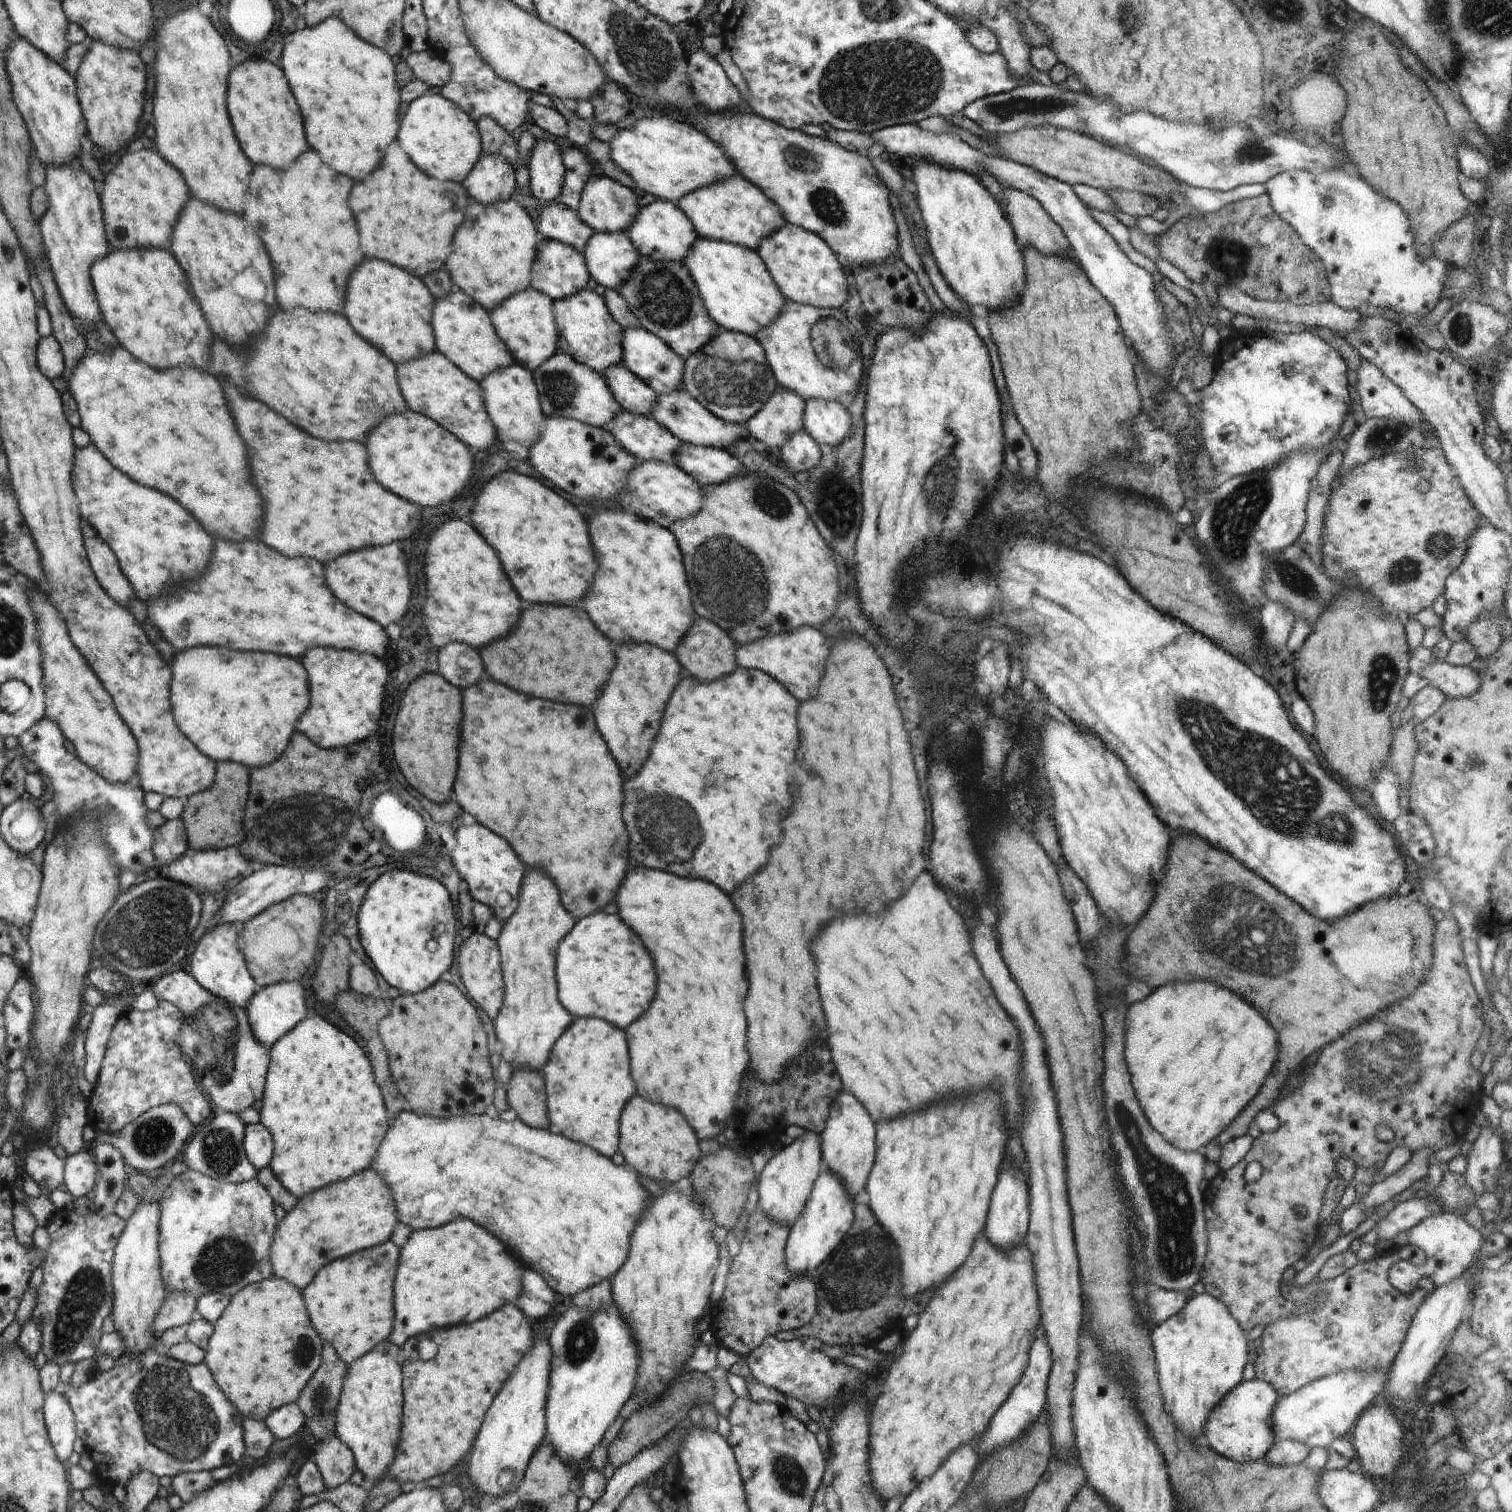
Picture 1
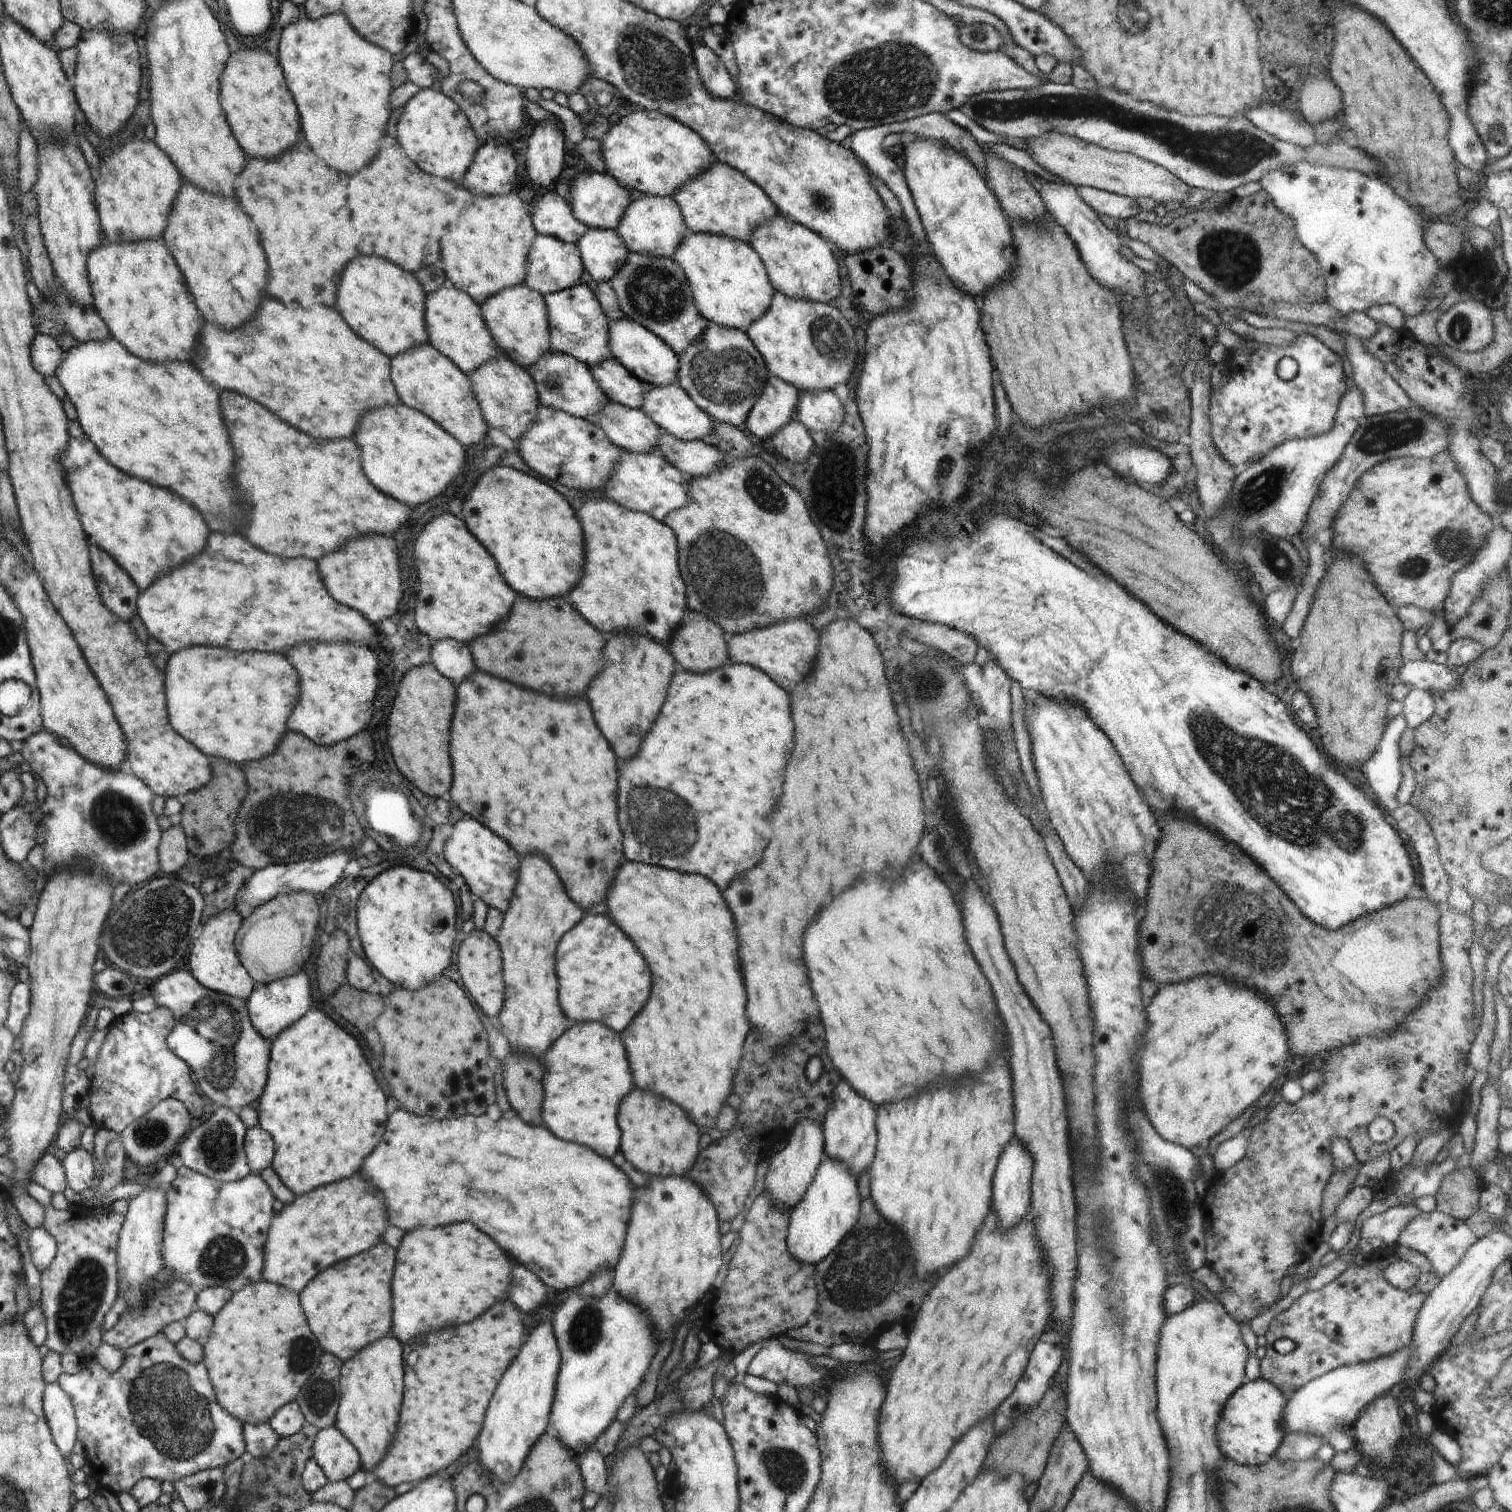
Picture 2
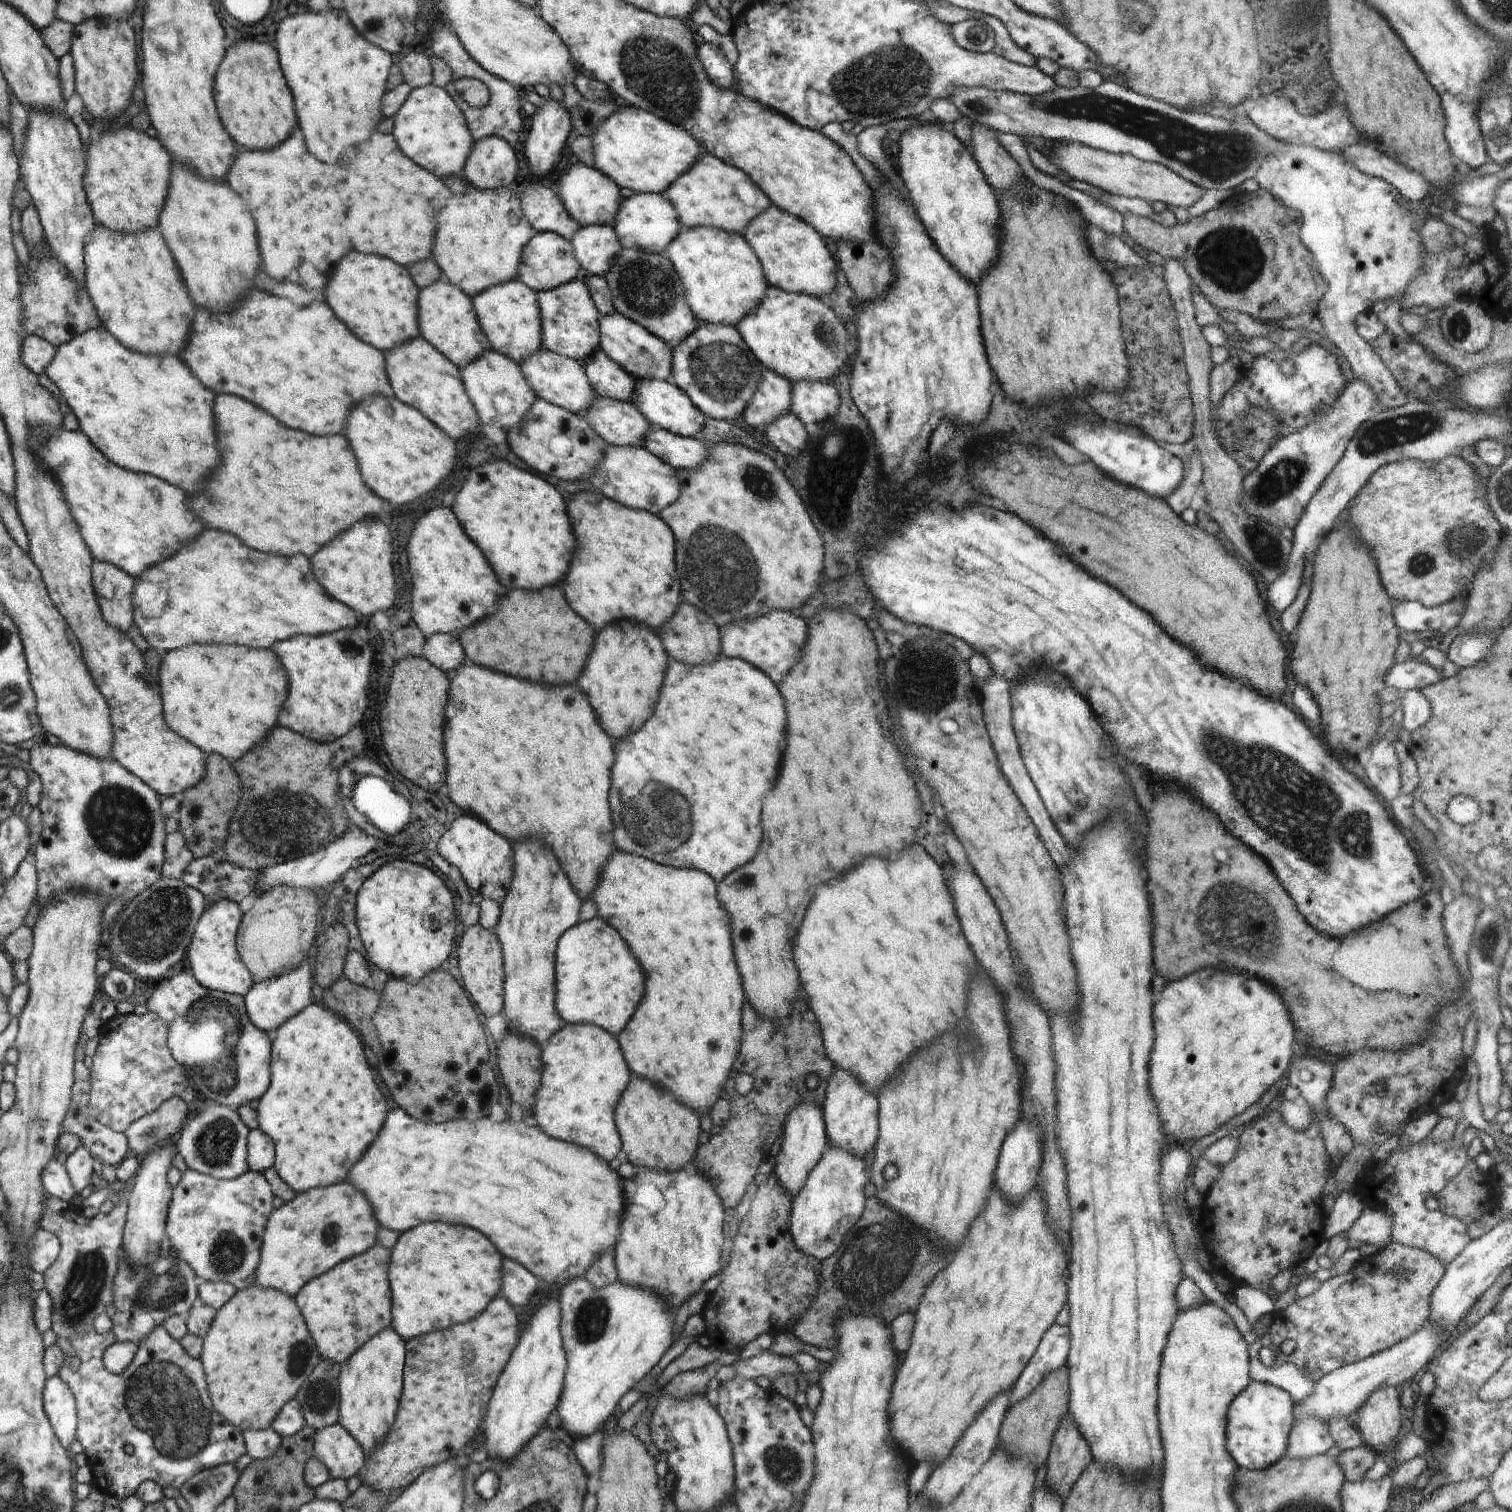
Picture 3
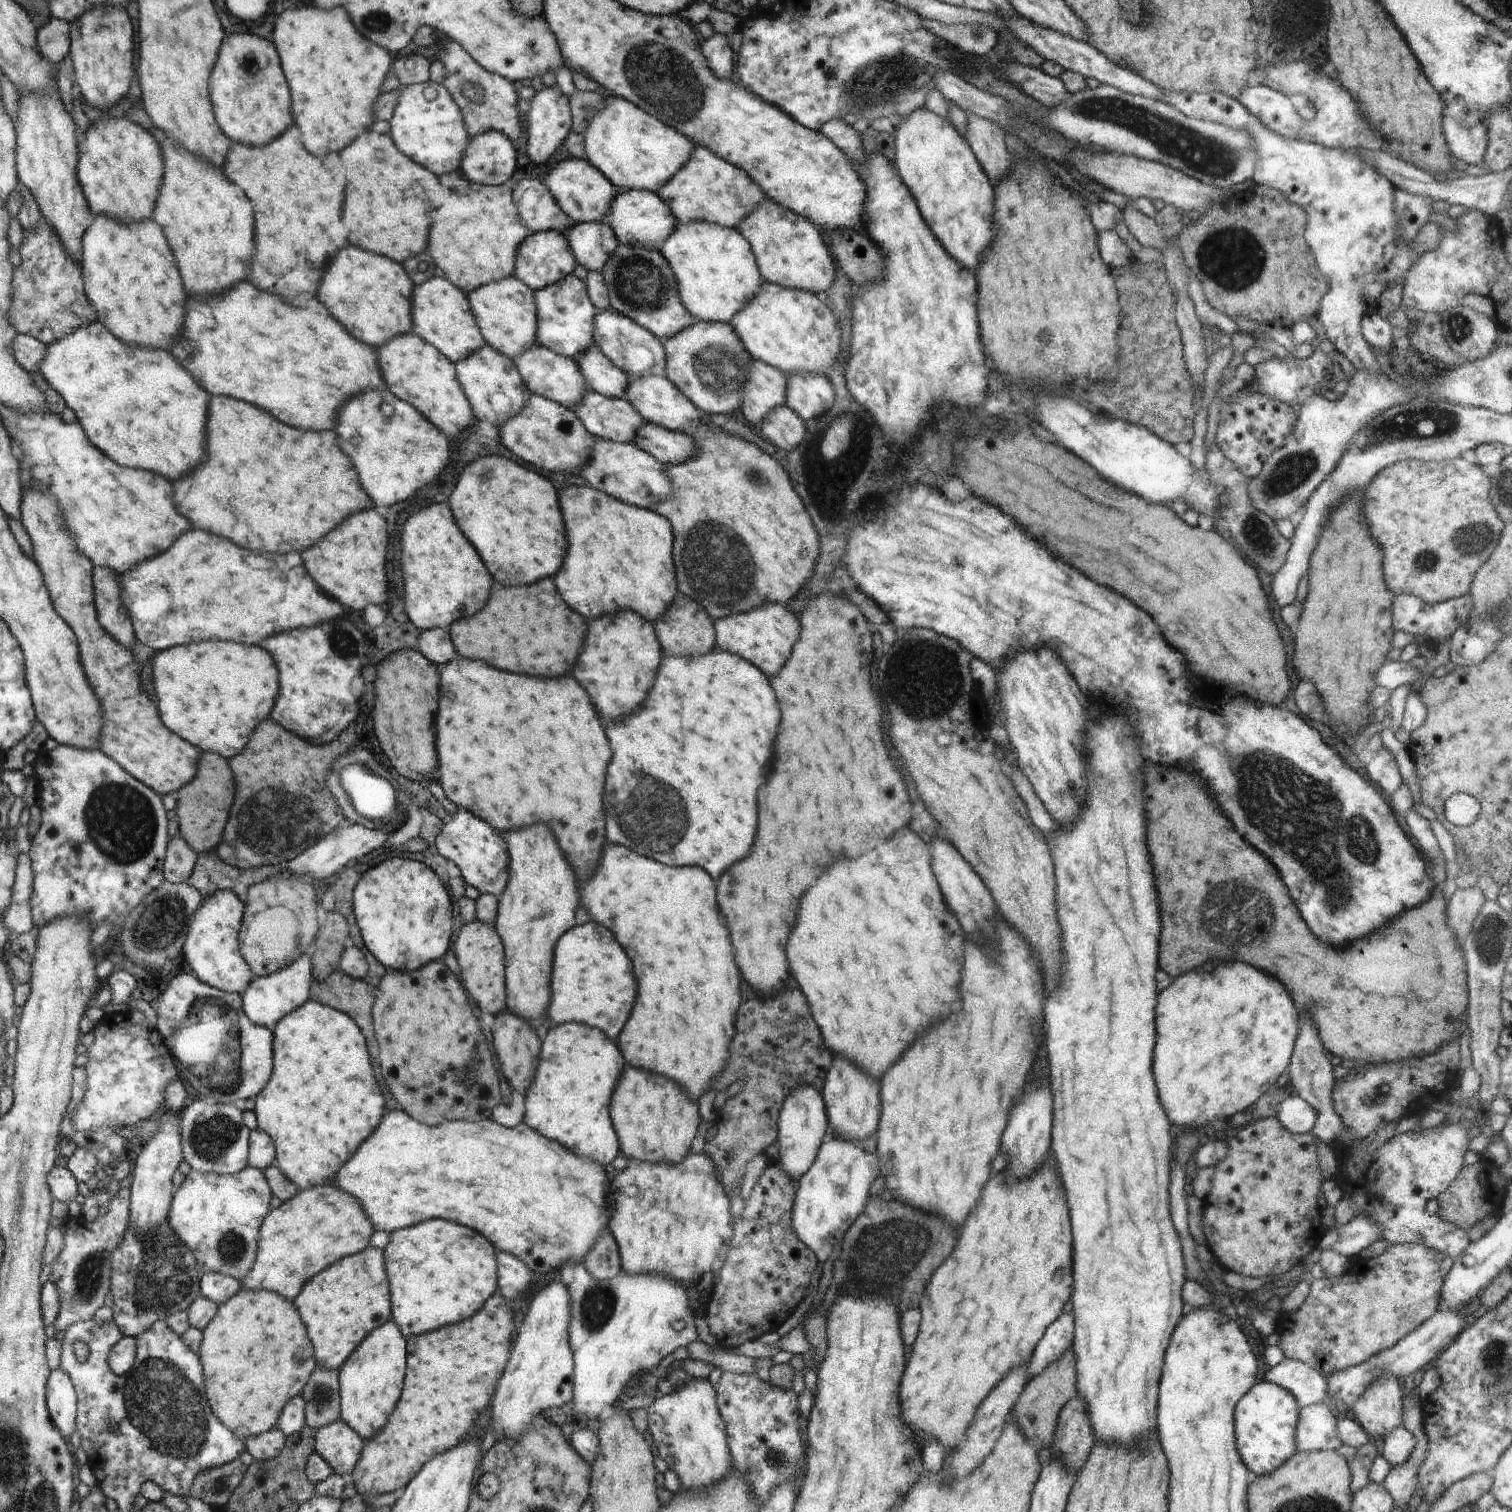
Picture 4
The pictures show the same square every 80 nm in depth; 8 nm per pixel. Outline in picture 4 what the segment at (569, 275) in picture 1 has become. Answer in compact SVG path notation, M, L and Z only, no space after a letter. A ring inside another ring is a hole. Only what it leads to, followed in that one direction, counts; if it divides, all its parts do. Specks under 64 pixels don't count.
M553 230L536 231L530 233L518 248L514 276L531 289L540 291L544 287L550 287L568 275L572 275L576 262L578 261L575 259L566 235Z

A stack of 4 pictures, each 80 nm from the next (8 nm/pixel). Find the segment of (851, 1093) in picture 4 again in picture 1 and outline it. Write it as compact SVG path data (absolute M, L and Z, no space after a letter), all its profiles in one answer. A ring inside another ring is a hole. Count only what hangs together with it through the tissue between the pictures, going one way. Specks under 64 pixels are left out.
M848 1091L840 1092L836 1100L831 1104L826 1128L821 1132L819 1138L823 1160L822 1165L826 1165L828 1170L835 1174L855 1203L864 1200L867 1178L876 1156L875 1122L871 1119L864 1105Z

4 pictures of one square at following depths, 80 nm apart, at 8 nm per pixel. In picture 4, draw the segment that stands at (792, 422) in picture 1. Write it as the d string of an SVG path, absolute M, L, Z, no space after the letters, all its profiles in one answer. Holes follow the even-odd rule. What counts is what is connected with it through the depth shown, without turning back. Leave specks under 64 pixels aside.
M751 358L747 381L743 385L740 410L749 424L758 424L773 409L785 404L786 375L772 365Z

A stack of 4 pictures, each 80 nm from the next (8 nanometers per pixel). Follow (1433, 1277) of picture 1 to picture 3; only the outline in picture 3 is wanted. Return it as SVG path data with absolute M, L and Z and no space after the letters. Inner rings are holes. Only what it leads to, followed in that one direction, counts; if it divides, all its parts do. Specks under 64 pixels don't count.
M1424 1139L1412 1146L1408 1152L1401 1152L1401 1148L1398 1146L1382 1168L1376 1169L1374 1161L1362 1164L1360 1175L1353 1188L1362 1196L1366 1206L1391 1214L1393 1218L1392 1241L1429 1252L1439 1259L1446 1268L1471 1241L1468 1233L1466 1233L1467 1226L1457 1218L1445 1215L1439 1210L1429 1211L1424 1206L1424 1202L1429 1196L1435 1196L1437 1192L1440 1192L1448 1184L1448 1181L1452 1180L1464 1168L1468 1162L1466 1149L1464 1146L1456 1146L1452 1139L1440 1144Z

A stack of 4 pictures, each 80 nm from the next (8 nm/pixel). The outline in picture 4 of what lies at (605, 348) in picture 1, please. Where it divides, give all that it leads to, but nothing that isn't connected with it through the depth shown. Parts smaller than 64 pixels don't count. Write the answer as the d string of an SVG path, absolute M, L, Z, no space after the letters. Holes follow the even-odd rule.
M568 275L550 287L535 291L535 304L537 306L537 338L536 345L540 345L552 352L574 360L589 345L594 345L595 308L587 292L587 285L575 275Z

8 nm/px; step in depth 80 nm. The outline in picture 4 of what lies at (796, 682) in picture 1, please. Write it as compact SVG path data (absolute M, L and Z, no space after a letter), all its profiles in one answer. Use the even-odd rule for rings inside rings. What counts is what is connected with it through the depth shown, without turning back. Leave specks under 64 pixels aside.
M766 603L756 607L752 612L733 614L713 621L715 628L715 644L726 651L752 662L766 676L776 676L784 662L790 658L792 646L800 634L800 622L792 612L782 608L780 604Z

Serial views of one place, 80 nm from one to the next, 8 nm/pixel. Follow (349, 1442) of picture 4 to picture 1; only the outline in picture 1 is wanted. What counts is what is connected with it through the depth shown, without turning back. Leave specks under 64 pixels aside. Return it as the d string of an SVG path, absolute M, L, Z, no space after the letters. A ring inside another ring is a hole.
M336 1434L317 1446L312 1459L321 1472L325 1490L347 1483L358 1468L351 1448Z

